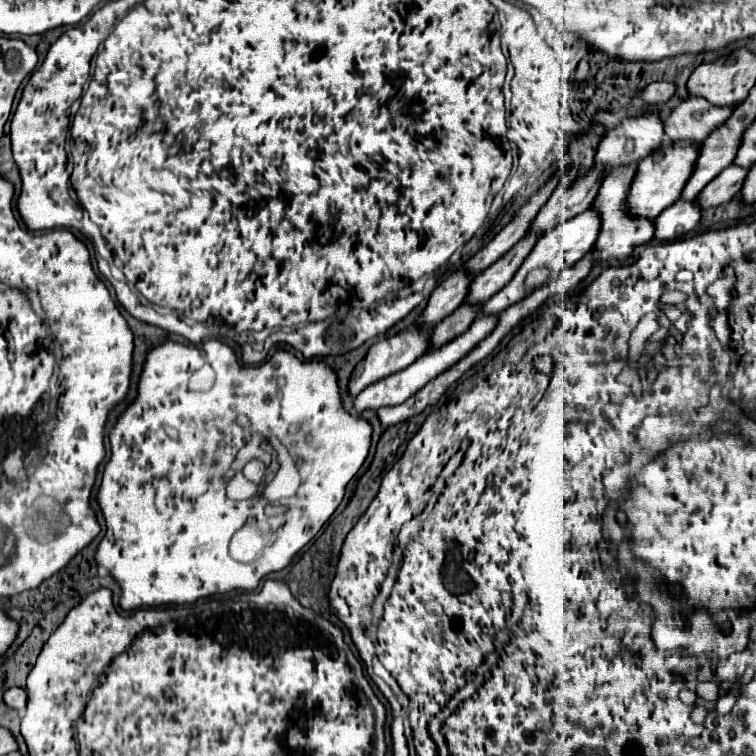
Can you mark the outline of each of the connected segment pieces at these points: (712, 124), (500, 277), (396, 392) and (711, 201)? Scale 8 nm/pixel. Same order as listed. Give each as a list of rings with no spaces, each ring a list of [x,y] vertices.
[[[689,97],[671,111],[665,119],[665,139],[695,139],[703,141],[719,123],[731,117],[735,105],[715,107],[701,97]]]
[[[533,231],[527,233],[519,243],[515,243],[515,247],[511,247],[511,251],[507,251],[491,267],[487,267],[485,271],[481,271],[473,279],[471,291],[467,295],[467,301],[479,299],[479,303],[485,303],[489,297],[493,297],[497,291],[501,291],[501,287],[509,283],[509,279],[515,275],[515,271],[527,259],[527,255],[535,247],[537,239],[539,239],[539,235],[535,235]]]
[[[481,315],[479,319],[475,319],[475,323],[471,323],[471,327],[457,335],[455,339],[451,339],[449,343],[433,349],[433,351],[427,351],[427,355],[419,357],[411,367],[395,373],[395,375],[389,375],[387,379],[379,379],[375,381],[373,385],[365,387],[357,397],[355,397],[355,409],[357,411],[363,411],[363,409],[379,409],[379,407],[387,407],[387,405],[399,405],[403,401],[407,401],[411,395],[415,395],[427,381],[431,381],[433,377],[437,377],[439,373],[443,373],[445,369],[449,369],[451,365],[455,365],[461,357],[465,357],[481,339],[485,339],[491,329],[495,327],[495,321],[497,321],[497,315]]]
[[[731,165],[727,167],[721,175],[717,175],[697,197],[699,205],[703,209],[707,207],[715,207],[715,205],[721,205],[721,203],[727,203],[731,201],[733,197],[737,197],[741,193],[741,187],[747,179],[747,169],[739,167],[739,165]]]

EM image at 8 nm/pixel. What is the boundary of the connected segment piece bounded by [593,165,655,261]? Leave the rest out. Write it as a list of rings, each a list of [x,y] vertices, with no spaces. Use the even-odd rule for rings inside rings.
[[[623,165],[623,167],[615,167],[605,181],[601,183],[599,195],[595,197],[593,203],[599,203],[599,209],[603,211],[603,231],[599,235],[599,243],[595,243],[595,259],[597,261],[609,261],[609,259],[625,259],[631,255],[631,251],[639,245],[645,245],[653,239],[655,235],[655,223],[651,219],[643,219],[643,217],[635,217],[627,211],[627,197],[629,197],[629,189],[631,189],[631,181],[635,177],[637,169],[635,165]]]

